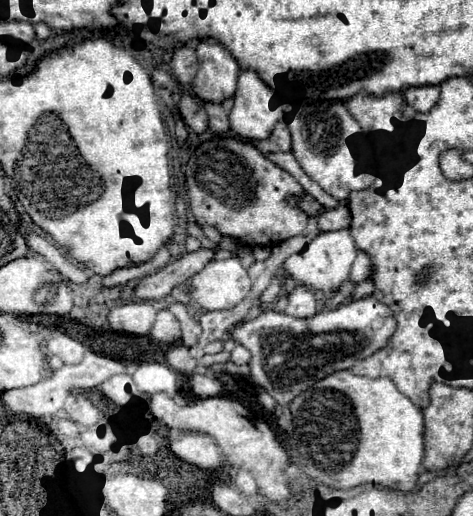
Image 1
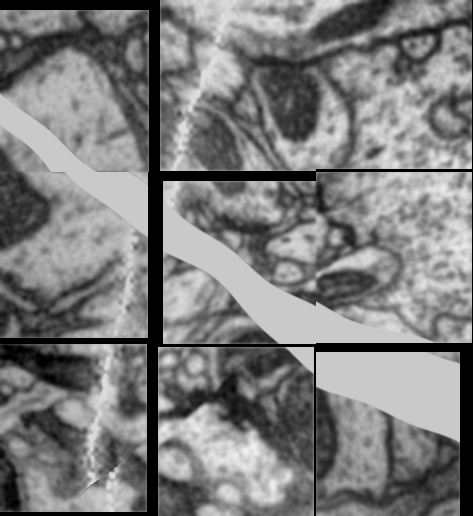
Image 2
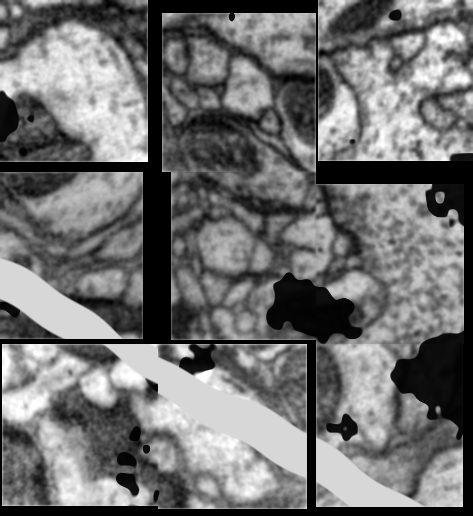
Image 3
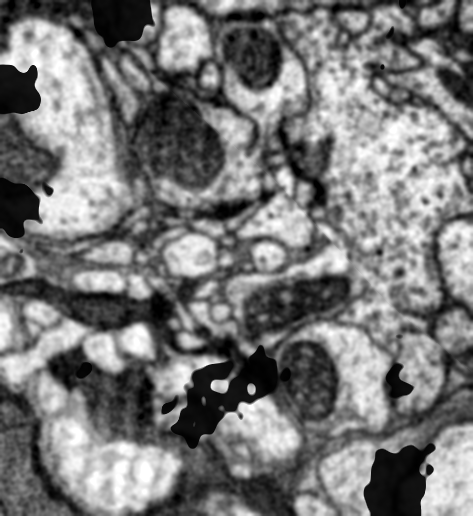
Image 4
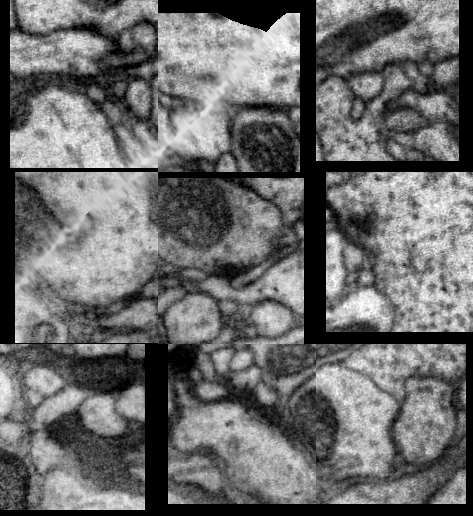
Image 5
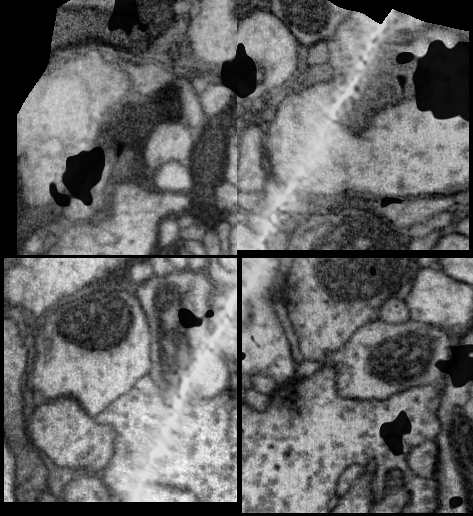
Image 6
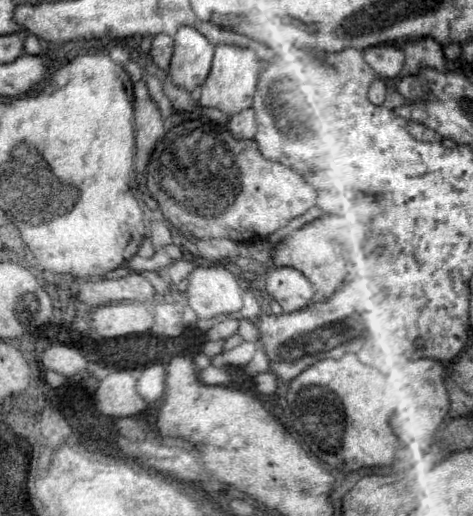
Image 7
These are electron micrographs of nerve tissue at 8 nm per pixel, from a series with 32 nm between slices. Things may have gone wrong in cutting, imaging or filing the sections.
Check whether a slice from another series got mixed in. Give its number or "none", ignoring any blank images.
none

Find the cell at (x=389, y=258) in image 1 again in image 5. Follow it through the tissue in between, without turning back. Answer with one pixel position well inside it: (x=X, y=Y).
(x=435, y=232)

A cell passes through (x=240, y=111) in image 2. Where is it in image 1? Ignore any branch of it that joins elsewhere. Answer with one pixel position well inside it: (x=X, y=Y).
(x=280, y=142)

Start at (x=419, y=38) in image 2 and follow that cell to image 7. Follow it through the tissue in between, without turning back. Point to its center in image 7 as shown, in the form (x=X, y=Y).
(x=387, y=61)

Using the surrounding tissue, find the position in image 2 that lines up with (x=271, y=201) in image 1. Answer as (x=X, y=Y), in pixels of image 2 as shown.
(x=253, y=188)

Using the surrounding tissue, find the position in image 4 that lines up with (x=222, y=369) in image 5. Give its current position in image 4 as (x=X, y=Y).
(x=202, y=319)

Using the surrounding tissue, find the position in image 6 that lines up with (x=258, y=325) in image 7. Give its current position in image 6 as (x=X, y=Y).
(x=200, y=276)

